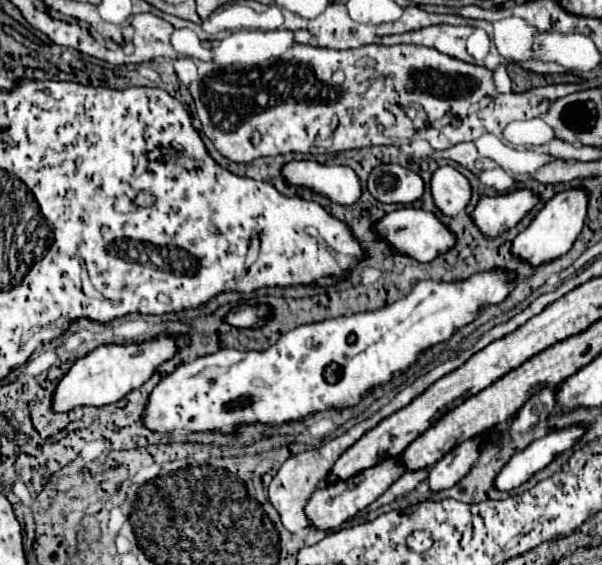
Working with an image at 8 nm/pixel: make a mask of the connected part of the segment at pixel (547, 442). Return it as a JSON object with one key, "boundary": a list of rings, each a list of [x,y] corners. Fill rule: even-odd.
{"boundary":[[[570,426],[558,432],[544,436],[542,440],[534,440],[526,450],[512,456],[512,460],[500,470],[496,478],[498,490],[512,490],[524,484],[532,474],[548,466],[556,454],[570,448],[584,434],[582,426]]]}

